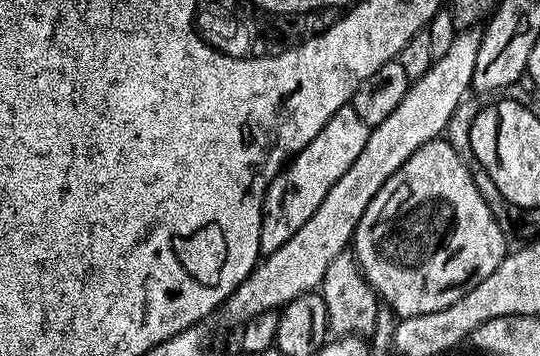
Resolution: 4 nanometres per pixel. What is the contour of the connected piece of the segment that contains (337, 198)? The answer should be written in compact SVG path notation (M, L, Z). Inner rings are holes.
M463 29L455 34L453 45L449 45L449 50L441 58L435 60L423 76L412 82L401 105L397 105L397 109L393 109L393 113L389 113L389 117L385 117L381 125L368 130L365 149L361 149L357 161L353 161L353 165L349 165L349 169L345 169L345 173L337 177L337 185L333 185L333 189L325 193L325 201L321 201L321 205L313 209L313 217L309 217L309 221L305 221L305 225L301 225L301 229L297 229L297 233L293 233L293 237L289 237L289 241L285 241L281 249L266 256L247 280L227 298L221 308L225 322L242 325L254 315L282 309L289 301L293 301L307 291L315 291L322 284L325 269L333 265L333 257L348 250L349 244L355 238L355 230L365 209L369 209L369 201L373 201L381 185L385 185L385 181L389 181L389 177L393 177L393 173L397 173L397 169L401 169L401 165L405 165L405 161L409 161L409 157L413 157L413 153L417 153L421 145L440 138L446 132L454 110L457 109L459 103L468 98L472 90L473 69L477 69L477 53L481 49L482 40L483 32L479 29Z

